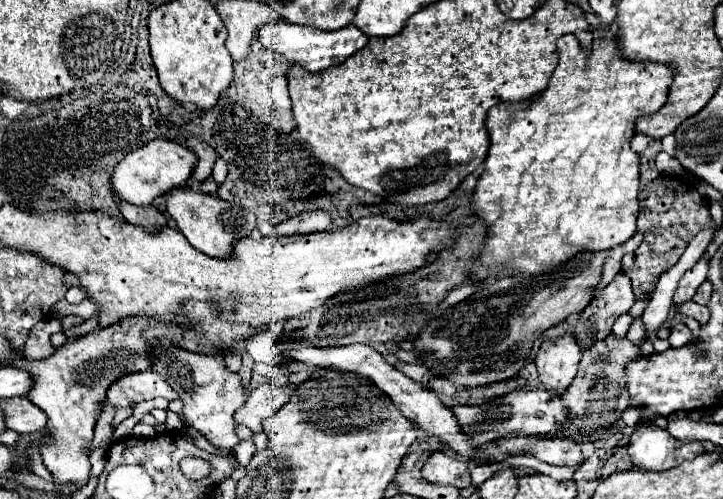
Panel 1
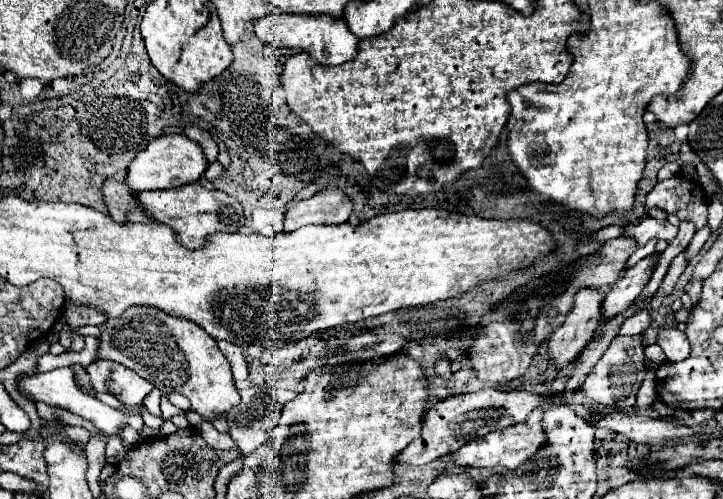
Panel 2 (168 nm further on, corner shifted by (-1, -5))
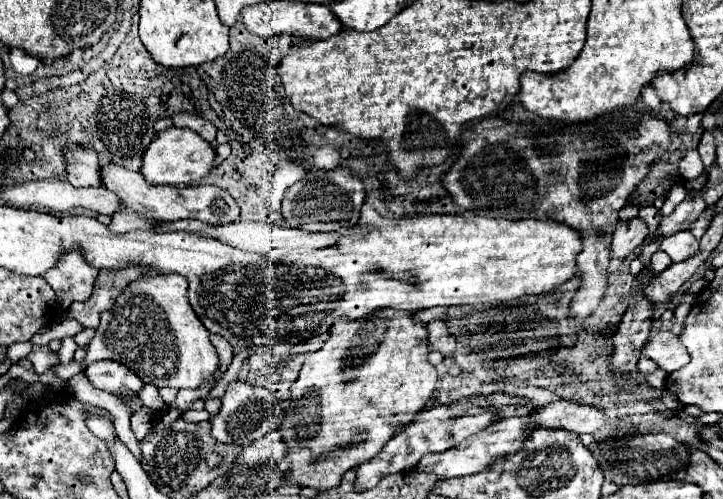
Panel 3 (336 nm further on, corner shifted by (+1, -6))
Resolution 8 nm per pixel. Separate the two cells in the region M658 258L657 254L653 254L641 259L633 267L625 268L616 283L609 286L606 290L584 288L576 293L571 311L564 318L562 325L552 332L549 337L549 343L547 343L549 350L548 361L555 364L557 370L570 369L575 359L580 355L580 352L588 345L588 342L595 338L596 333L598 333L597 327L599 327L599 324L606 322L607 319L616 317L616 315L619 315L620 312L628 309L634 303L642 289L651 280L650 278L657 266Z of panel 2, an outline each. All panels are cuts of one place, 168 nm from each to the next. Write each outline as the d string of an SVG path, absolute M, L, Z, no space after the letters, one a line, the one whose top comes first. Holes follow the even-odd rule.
M653 254L641 259L633 267L625 268L616 283L606 289L600 322L616 317L634 303L642 289L651 280L658 258L657 254Z
M584 288L580 289L574 296L574 304L571 311L564 318L562 325L552 332L549 337L549 343L547 343L549 350L548 361L555 364L557 370L570 369L580 352L588 345L588 342L595 338L596 333L598 333L597 327L601 323L601 308L605 299L605 292L606 290L596 288Z

